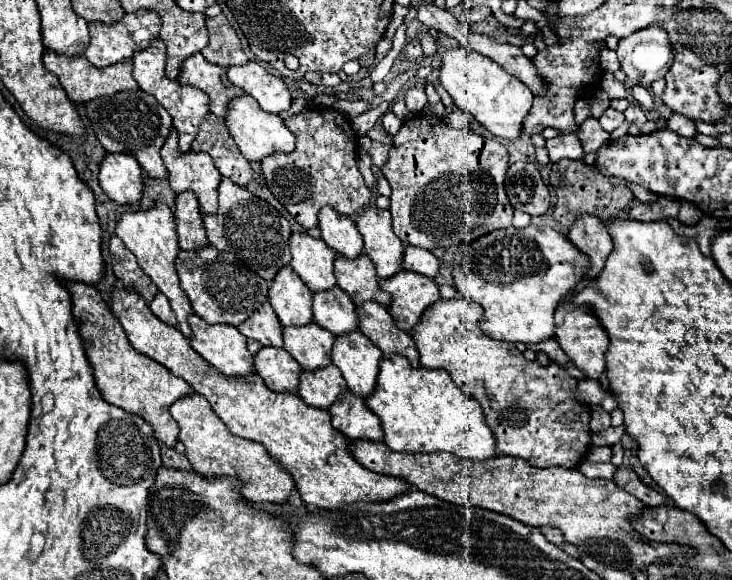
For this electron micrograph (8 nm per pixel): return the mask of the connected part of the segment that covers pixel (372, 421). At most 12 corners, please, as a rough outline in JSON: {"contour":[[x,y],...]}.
{"contour":[[352,392],[330,408],[348,440],[384,440],[378,416]]}

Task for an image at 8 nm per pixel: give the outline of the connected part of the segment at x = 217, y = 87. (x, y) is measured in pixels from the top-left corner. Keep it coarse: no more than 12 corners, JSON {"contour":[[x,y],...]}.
{"contour":[[194,54],[178,80],[210,96],[210,112],[228,116],[228,104],[244,94],[230,92],[226,68]]}

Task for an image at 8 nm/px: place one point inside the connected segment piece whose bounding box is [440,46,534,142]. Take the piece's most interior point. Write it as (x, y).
(499, 101)

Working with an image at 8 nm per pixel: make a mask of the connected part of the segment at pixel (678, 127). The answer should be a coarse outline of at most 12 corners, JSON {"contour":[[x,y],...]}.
{"contour":[[672,114],[668,128],[680,136],[696,138],[696,124]]}

